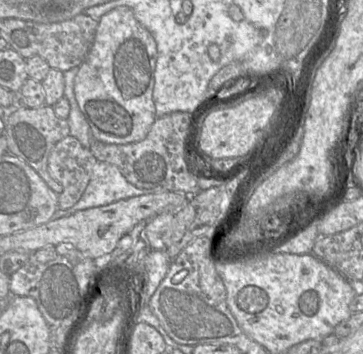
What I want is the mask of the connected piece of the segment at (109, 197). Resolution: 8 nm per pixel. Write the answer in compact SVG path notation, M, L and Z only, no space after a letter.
M97 161L90 181L79 201L71 208L57 209L51 220L69 216L77 211L111 204L135 196L167 190L140 189L130 184L115 165Z

